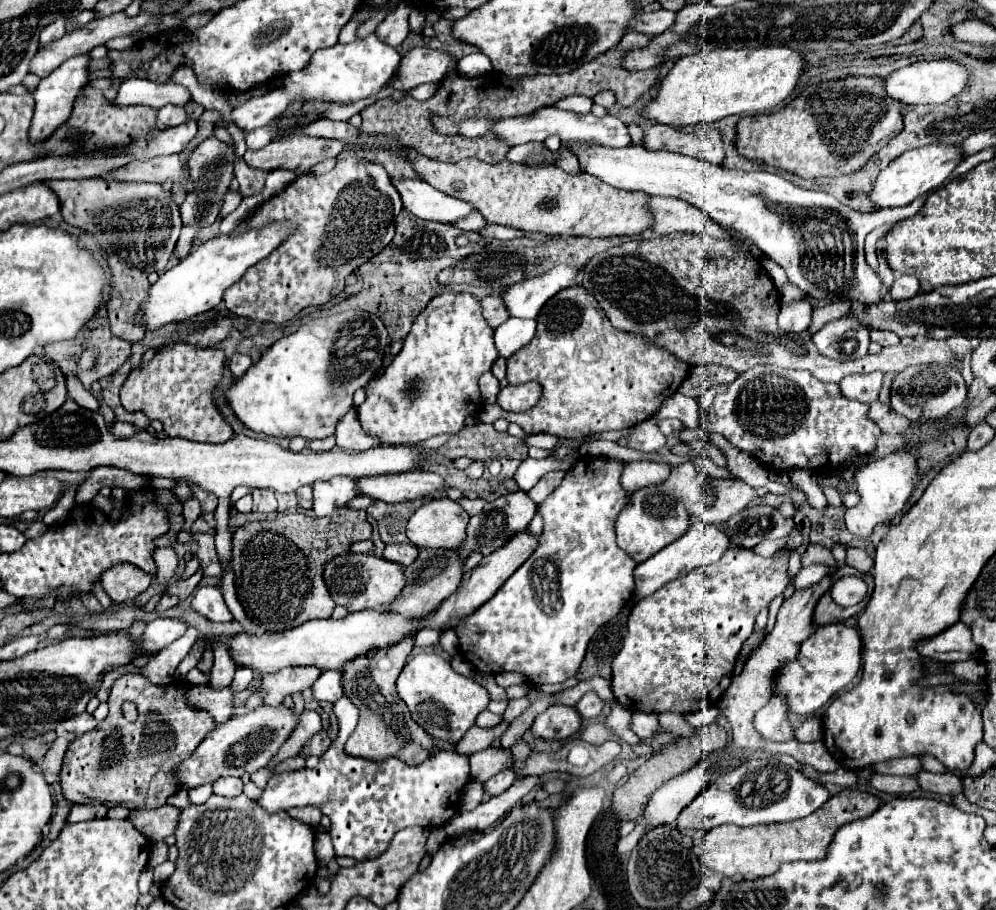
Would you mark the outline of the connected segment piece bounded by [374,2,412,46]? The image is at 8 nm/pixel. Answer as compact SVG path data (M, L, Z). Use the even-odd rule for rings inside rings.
M402 2L398 4L398 8L388 14L374 30L374 34L378 34L380 40L384 40L384 44L388 46L400 46L402 40L408 36L406 34L406 24L408 24L408 14L410 14L412 6Z

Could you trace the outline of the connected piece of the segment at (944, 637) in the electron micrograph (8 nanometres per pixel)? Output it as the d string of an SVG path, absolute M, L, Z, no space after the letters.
M962 622L952 624L952 628L948 626L946 630L942 630L932 638L920 640L914 646L914 650L924 658L932 658L940 662L958 662L958 660L978 658L978 652L976 652L978 648L972 642L970 628Z

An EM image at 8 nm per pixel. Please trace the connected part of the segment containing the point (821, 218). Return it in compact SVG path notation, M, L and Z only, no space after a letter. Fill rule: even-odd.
M564 142L560 144L560 148L556 152L544 152L544 154L534 154L530 158L524 160L526 166L552 166L556 162L556 158L562 154L562 152L572 152L578 162L580 162L580 168L586 172L586 174L592 174L596 178L600 178L602 182L606 182L608 186L614 186L614 188L620 188L620 190L638 190L638 192L646 192L646 194L654 194L654 196L670 196L670 198L680 198L696 208L700 208L708 218L712 218L716 224L724 226L724 228L734 228L736 232L740 232L742 236L750 238L764 254L768 254L768 258L772 258L776 264L780 264L786 274L788 274L788 280L792 284L796 284L808 298L814 298L814 300L826 300L826 302L834 302L834 300L840 300L840 298L848 298L852 304L862 304L862 306L874 306L876 302L882 302L882 280L880 276L866 264L866 256L864 256L864 238L870 230L874 230L878 224L884 224L882 220L882 214L884 212L872 212L872 214L862 214L862 212L856 212L844 204L840 204L834 196L826 194L826 192L820 192L820 190L808 190L808 188L802 188L802 186L796 186L788 180L784 180L782 176L778 174L770 174L770 172L742 172L742 170L728 170L728 168L722 168L722 166L714 166L714 164L708 164L704 160L698 160L698 158L692 158L692 156L684 156L684 154L674 154L674 152L650 152L646 150L644 146L626 146L626 148L606 148L606 146L596 146L596 144L590 144L590 142L570 142L568 146L564 146Z

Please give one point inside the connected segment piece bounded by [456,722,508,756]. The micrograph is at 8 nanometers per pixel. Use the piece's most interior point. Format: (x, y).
(476, 739)

